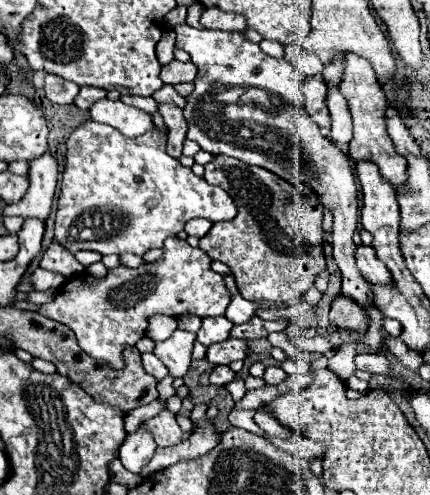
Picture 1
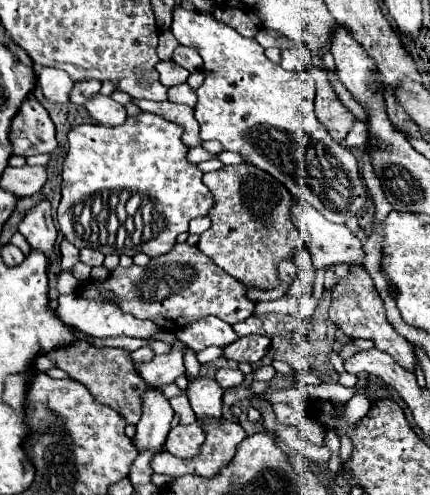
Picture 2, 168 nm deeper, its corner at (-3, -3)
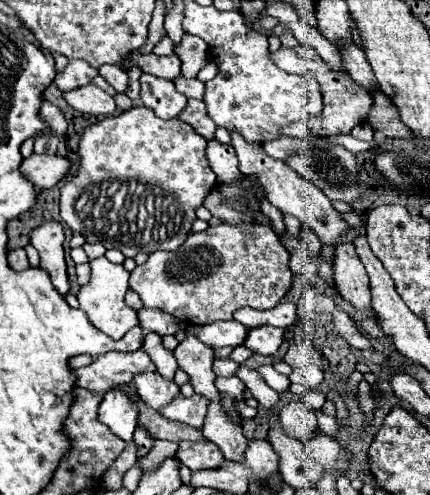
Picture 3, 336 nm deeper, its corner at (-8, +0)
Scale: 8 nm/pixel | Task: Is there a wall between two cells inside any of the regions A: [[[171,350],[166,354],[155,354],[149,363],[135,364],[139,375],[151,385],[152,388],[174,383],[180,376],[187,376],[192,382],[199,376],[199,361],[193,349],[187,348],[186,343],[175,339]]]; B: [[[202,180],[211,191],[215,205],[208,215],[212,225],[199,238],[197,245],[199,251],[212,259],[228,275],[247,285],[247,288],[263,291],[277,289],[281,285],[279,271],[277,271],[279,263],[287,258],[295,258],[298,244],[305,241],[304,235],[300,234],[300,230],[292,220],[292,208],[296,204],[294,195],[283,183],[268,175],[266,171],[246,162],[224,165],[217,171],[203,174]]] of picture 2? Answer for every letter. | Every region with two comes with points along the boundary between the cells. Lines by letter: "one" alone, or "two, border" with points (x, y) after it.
A: two, border (188, 348), (183, 357), (186, 375)
B: one

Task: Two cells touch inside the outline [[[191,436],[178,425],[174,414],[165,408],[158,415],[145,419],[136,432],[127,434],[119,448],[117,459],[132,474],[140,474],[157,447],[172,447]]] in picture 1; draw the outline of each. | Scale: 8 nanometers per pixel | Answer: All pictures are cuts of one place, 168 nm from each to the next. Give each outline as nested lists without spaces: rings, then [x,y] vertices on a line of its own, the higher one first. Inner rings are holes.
[[[165,408],[158,415],[145,419],[141,425],[152,432],[157,447],[172,447],[191,436],[191,432],[180,427],[174,414]]]
[[[140,425],[136,432],[126,435],[117,453],[117,459],[120,459],[128,472],[139,475],[152,459],[155,450],[157,445],[152,432]]]

